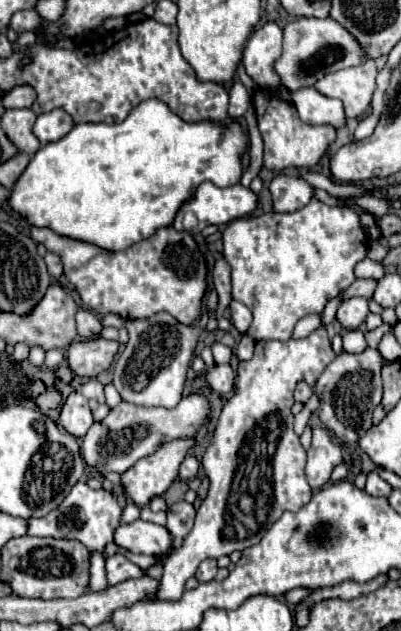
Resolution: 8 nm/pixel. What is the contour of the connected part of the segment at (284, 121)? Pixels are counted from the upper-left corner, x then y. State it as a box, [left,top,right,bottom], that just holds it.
[253,88,337,172]

